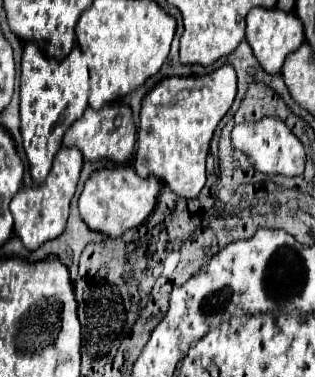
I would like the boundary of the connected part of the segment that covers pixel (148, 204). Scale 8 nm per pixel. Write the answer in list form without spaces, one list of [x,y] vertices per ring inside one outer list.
[[[120,166],[120,168],[100,168],[92,172],[92,176],[86,180],[84,190],[78,198],[78,208],[82,214],[82,220],[90,230],[98,230],[110,238],[122,236],[126,230],[140,226],[154,210],[158,202],[158,178],[138,178],[132,166]]]

